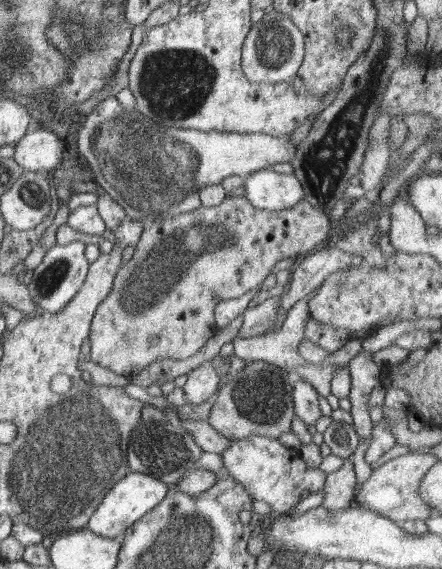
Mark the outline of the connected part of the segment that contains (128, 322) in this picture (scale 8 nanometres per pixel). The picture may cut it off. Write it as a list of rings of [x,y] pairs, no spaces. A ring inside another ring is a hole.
[[[226,196],[219,206],[196,208],[192,212],[183,212],[182,215],[176,215],[174,218],[151,219],[146,221],[143,228],[143,234],[135,245],[135,254],[128,264],[118,270],[114,279],[114,284],[108,296],[98,305],[94,318],[91,322],[89,339],[90,339],[90,358],[98,366],[109,368],[112,372],[125,376],[136,376],[142,372],[151,362],[160,359],[184,360],[193,354],[196,354],[209,338],[218,330],[215,321],[215,308],[222,301],[240,298],[244,293],[257,290],[264,282],[265,278],[272,272],[276,264],[285,258],[300,256],[313,252],[315,249],[325,245],[326,240],[334,232],[336,221],[330,221],[328,213],[313,208],[305,199],[294,206],[279,211],[265,211],[256,209],[250,205],[246,196],[242,198],[231,198]]]

